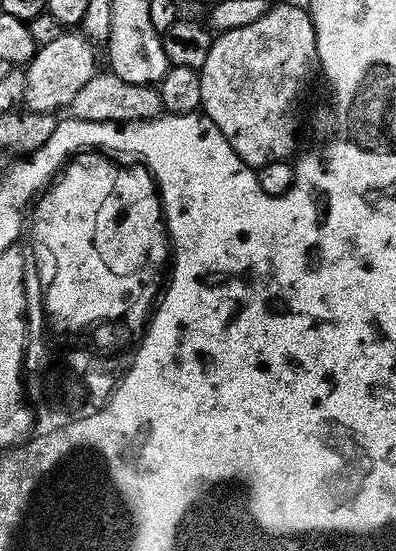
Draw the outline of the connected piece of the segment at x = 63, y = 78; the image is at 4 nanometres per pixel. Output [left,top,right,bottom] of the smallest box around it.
[23,33,98,114]

